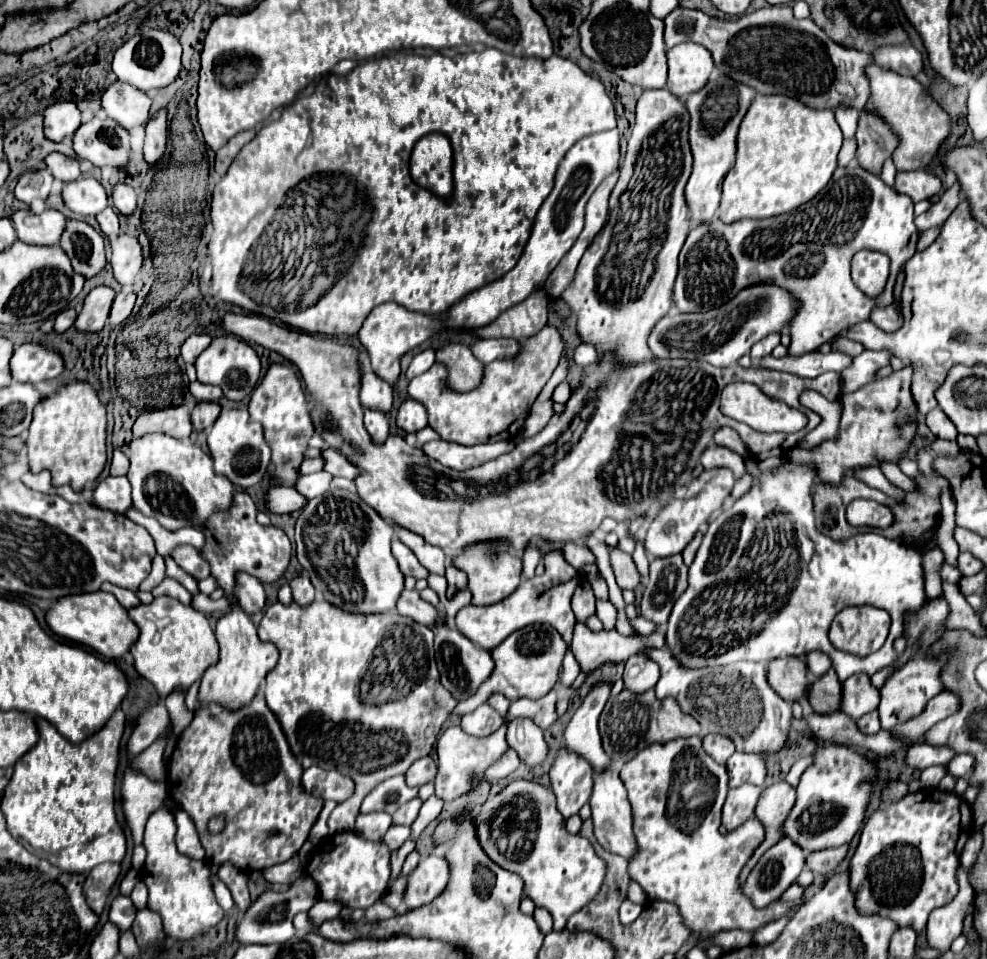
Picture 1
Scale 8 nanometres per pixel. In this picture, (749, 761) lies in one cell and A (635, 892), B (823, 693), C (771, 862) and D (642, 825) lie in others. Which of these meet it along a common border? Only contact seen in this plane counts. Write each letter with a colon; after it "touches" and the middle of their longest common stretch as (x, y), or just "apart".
A: apart
B: apart
C: apart
D: touches (727, 776)

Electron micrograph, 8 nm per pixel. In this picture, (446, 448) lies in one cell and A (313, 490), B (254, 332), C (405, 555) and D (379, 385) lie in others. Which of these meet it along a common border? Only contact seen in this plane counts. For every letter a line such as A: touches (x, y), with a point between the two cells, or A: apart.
A: apart
B: touches (466, 468)
C: apart
D: apart

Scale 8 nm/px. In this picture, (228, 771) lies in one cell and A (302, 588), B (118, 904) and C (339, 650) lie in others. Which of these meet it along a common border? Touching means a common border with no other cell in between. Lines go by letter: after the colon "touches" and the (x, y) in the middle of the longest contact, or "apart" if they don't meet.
A: apart
B: apart
C: touches (282, 729)

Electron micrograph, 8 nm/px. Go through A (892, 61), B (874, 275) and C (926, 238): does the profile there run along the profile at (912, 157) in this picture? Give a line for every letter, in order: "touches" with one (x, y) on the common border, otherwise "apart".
A: touches (893, 70)
B: apart
C: apart

